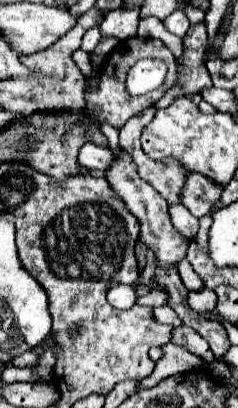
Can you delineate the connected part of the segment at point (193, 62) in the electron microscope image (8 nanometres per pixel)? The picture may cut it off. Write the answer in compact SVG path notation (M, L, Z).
M206 22L192 24L186 36L182 38L184 54L178 60L178 76L174 86L154 104L154 108L166 108L170 102L174 102L180 96L192 96L200 92L202 88L212 86L212 80L204 66L204 52L208 48L208 34L206 34Z

